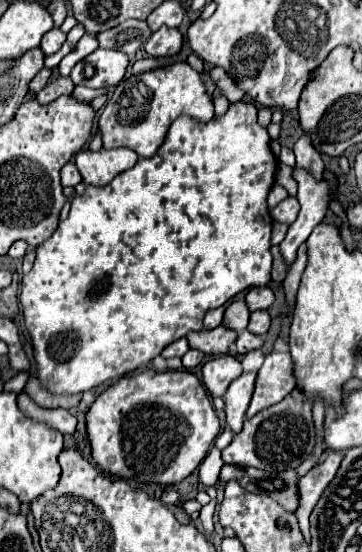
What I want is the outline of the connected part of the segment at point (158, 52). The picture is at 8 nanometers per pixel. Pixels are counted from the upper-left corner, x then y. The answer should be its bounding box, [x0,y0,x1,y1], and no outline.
[144,26,184,58]

